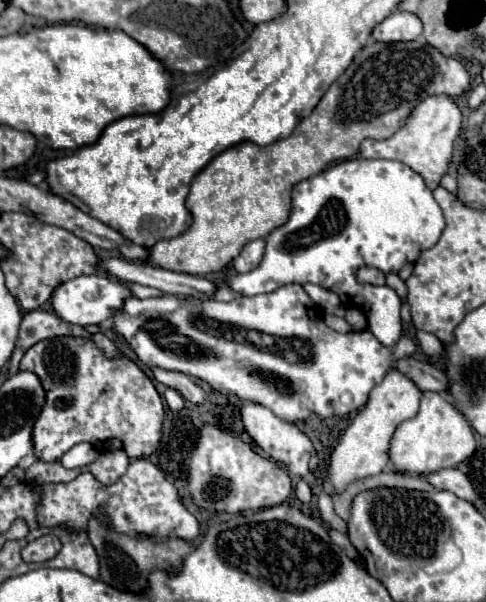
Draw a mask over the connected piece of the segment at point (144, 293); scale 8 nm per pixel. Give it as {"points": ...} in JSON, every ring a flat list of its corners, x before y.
{"points":[[126,283,132,293,138,297,138,299,148,299,148,297,162,297,164,293,160,289,152,289,152,287,144,287,144,285,132,285,132,283]]}

